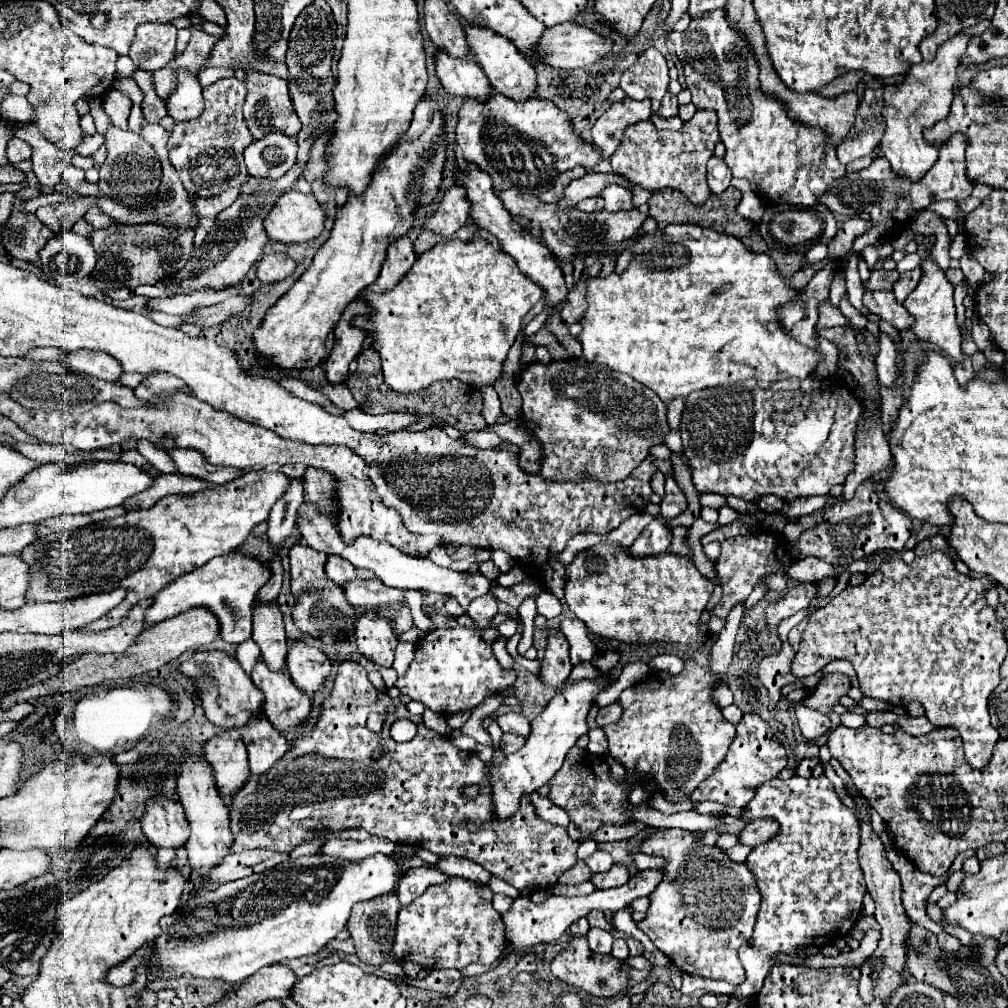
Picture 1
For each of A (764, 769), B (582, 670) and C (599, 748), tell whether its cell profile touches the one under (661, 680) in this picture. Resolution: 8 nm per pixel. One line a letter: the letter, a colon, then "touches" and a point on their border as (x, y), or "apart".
A: touches (717, 765)
B: apart
C: touches (606, 738)

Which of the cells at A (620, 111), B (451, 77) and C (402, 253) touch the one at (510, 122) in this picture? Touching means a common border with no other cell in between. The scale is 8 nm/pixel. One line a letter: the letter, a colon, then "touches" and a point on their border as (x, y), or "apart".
A: touches (599, 148)
B: touches (478, 100)
C: apart

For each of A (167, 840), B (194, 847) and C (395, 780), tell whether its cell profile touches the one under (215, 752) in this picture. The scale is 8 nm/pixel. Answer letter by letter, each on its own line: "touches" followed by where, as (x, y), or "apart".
A: apart
B: touches (214, 780)
C: touches (240, 789)

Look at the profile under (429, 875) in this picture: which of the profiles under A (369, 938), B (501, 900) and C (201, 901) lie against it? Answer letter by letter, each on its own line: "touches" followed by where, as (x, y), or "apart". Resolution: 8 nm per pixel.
A: touches (397, 899)
B: apart
C: touches (399, 881)

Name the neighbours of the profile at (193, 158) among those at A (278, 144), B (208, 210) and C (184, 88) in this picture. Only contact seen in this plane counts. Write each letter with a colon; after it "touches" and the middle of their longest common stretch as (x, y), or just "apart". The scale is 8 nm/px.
A: touches (243, 157)
B: touches (216, 194)
C: touches (201, 111)

